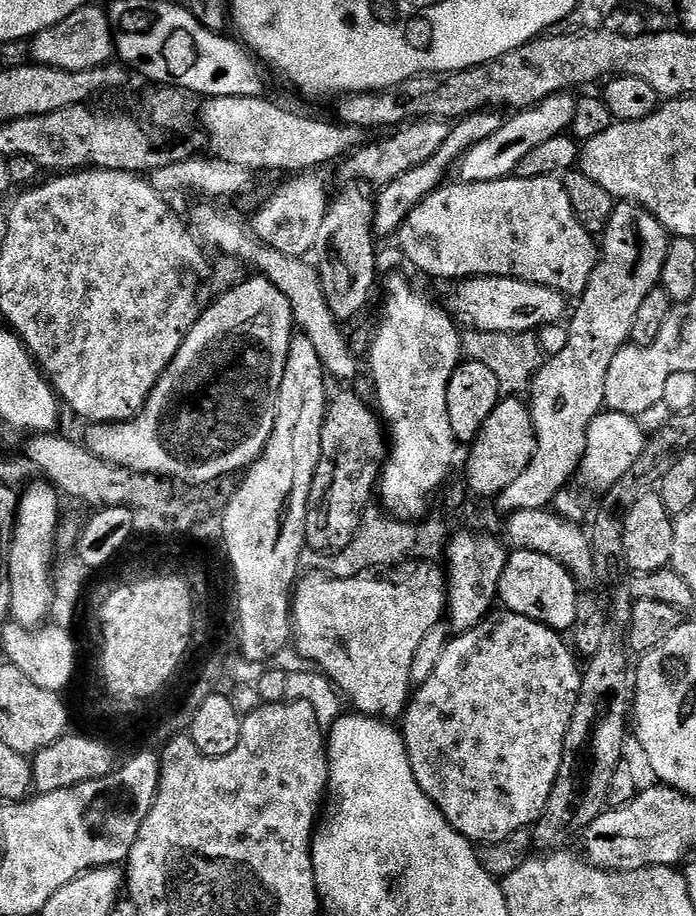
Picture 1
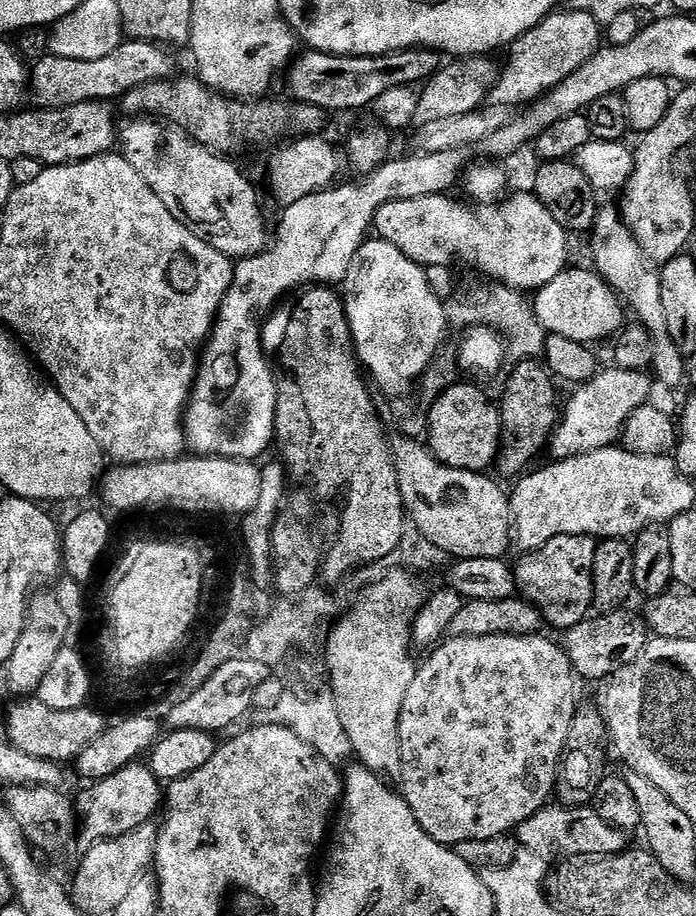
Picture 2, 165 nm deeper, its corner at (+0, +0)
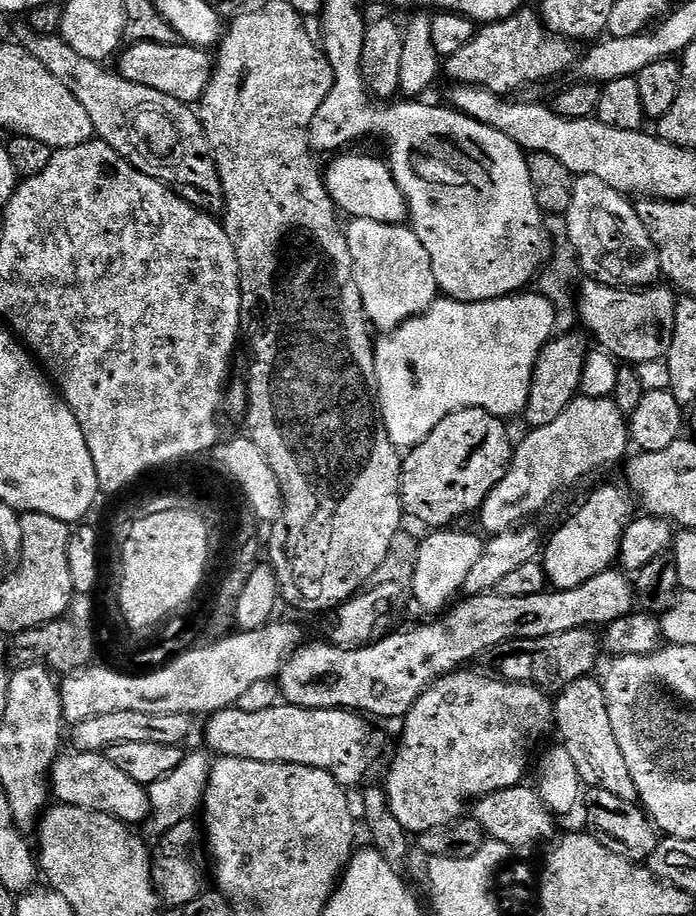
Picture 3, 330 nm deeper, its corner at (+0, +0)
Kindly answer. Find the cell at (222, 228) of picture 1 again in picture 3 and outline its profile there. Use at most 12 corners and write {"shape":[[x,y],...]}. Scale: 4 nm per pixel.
{"shape":[[59,35],[15,39],[99,139],[201,212],[225,211],[189,105],[126,82]]}

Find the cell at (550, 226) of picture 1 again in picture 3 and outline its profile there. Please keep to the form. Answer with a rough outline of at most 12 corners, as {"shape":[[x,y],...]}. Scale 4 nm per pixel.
{"shape":[[340,154],[326,168],[337,209],[404,224],[410,211],[387,159]]}

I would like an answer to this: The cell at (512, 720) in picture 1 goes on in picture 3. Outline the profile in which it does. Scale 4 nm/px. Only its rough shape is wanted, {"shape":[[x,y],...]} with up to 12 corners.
{"shape":[[457,670],[403,717],[387,787],[409,834],[523,785],[543,687]]}

